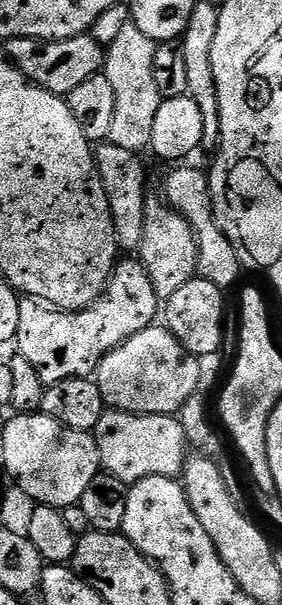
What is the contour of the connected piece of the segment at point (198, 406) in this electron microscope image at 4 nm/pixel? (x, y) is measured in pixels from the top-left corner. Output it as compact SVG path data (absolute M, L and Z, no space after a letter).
M202 391L192 394L179 416L104 411L101 422L97 422L93 433L102 471L113 474L113 478L121 478L121 482L128 486L141 482L141 478L153 476L179 480L189 455L187 440L199 447L196 448L199 450L204 449L201 447L211 440L211 428L205 414L203 395Z

